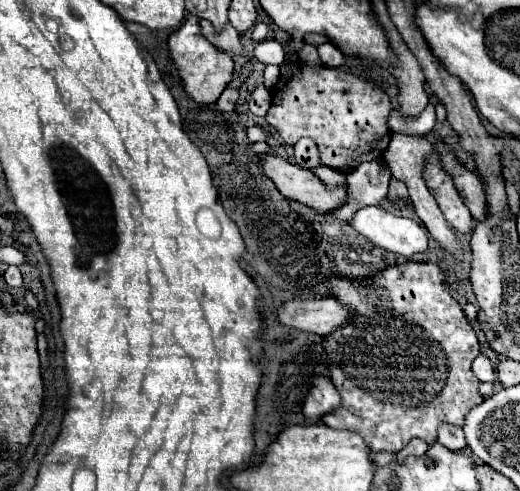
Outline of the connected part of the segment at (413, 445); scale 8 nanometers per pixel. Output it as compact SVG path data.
M416 438L416 440L412 440L402 452L398 452L396 458L404 458L404 456L410 456L410 454L414 454L414 456L422 456L428 448L430 448L428 442L422 442L420 438Z

